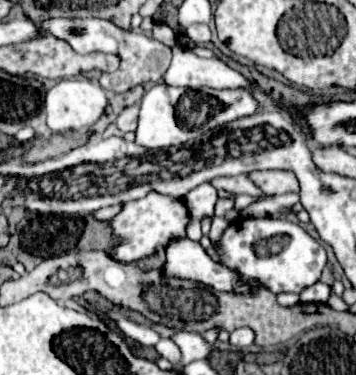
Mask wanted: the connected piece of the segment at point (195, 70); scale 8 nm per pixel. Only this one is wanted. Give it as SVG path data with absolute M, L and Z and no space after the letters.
M174 45L172 49L172 63L168 71L164 73L164 83L172 87L188 87L188 89L200 89L200 87L212 87L212 89L234 89L238 85L250 85L254 89L254 97L258 101L266 103L268 95L262 93L256 85L246 81L238 71L228 67L218 57L202 59L194 55L190 49L184 49L180 45Z

